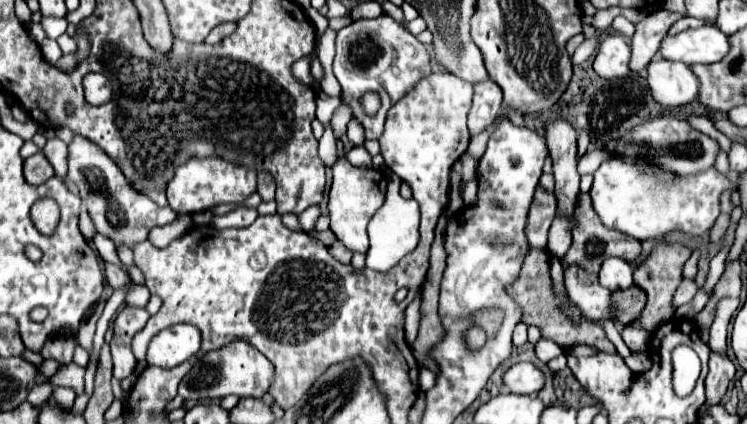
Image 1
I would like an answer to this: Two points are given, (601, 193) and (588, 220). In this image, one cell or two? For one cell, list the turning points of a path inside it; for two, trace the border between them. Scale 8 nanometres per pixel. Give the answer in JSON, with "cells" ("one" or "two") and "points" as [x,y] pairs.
{"cells":"two","points":[[589,194],[594,211],[608,229],[625,233],[630,235],[630,237],[639,239],[641,242]]}

